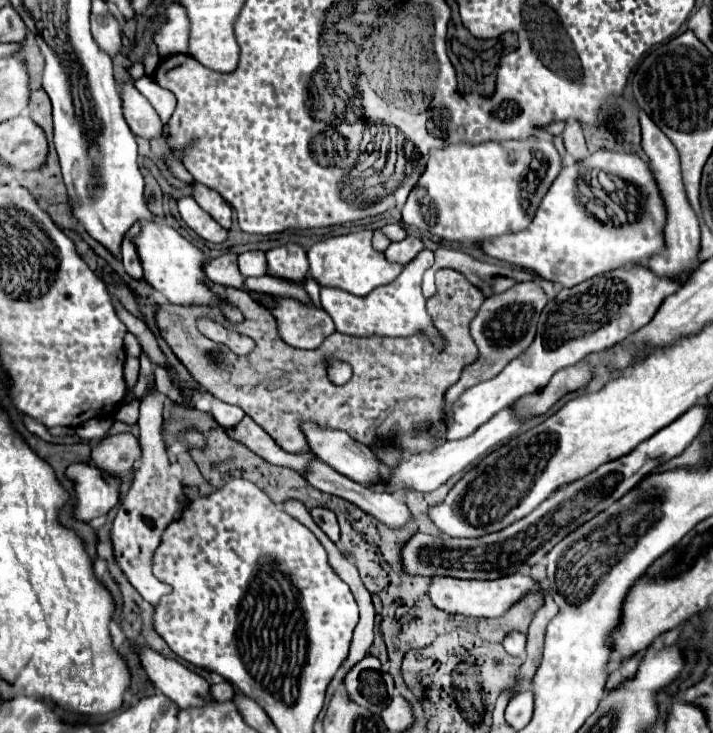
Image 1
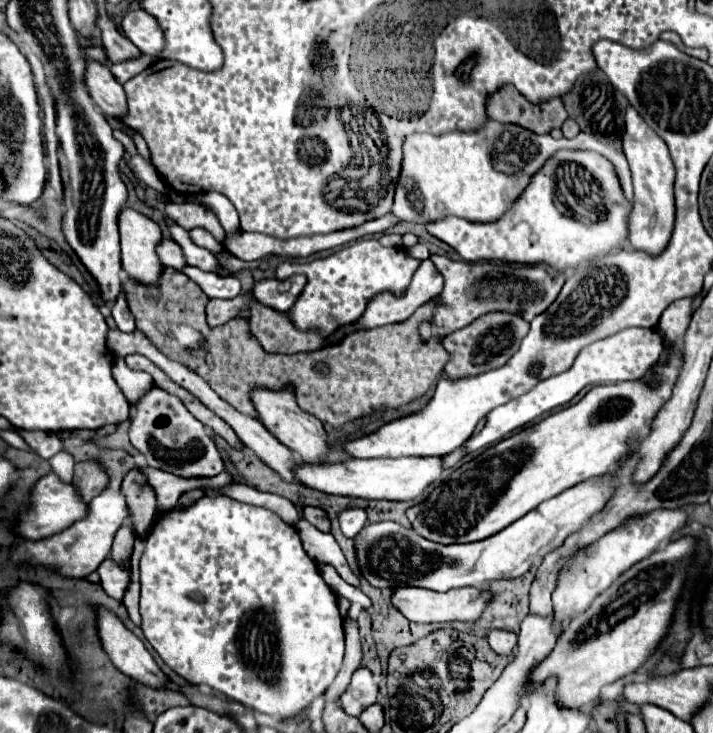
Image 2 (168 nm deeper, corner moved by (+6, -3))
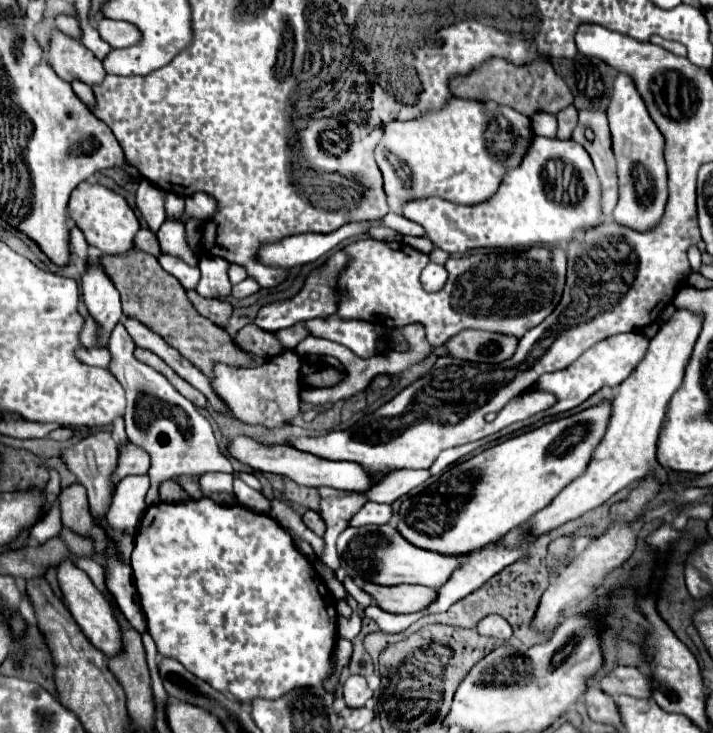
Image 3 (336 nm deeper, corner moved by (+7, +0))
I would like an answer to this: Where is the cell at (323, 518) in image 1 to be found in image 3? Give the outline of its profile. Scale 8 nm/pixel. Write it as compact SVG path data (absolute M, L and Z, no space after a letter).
M306 511L304 515L302 515L302 519L304 519L304 525L308 527L308 529L312 529L316 535L324 535L324 531L326 531L326 525L324 525L324 521L322 521L322 517L316 513L316 511Z

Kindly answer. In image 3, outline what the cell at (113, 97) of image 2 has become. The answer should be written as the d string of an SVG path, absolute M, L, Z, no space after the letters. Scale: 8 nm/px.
M52 31L48 45L50 65L64 81L80 79L88 85L96 85L106 77L102 61L96 59L78 39L72 39L62 31Z

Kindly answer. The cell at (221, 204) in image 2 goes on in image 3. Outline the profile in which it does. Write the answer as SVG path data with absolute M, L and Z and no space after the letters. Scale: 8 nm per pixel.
M194 193L186 199L186 211L184 217L186 219L198 219L198 221L206 221L216 213L216 201L206 195L206 193Z

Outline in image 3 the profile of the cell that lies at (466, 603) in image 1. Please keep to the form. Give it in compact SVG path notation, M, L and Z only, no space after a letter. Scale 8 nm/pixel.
M364 583L362 589L376 601L376 605L386 613L416 613L428 607L436 599L436 591L420 585L372 585Z

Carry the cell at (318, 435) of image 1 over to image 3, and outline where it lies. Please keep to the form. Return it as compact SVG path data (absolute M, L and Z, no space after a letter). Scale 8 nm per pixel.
M284 351L280 357L272 357L260 367L230 367L224 363L216 363L210 381L212 389L216 389L218 397L224 401L232 417L244 423L260 423L268 429L284 425L284 421L296 417L300 411L300 367L302 359L296 351Z

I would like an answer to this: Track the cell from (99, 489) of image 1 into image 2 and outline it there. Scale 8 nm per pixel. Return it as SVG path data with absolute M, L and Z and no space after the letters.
M49 472L47 476L43 476L35 484L35 490L31 494L31 506L29 506L27 514L21 516L17 532L21 536L29 538L29 540L49 538L53 534L63 532L65 528L69 528L77 520L83 520L87 516L87 512L89 512L89 504L81 498L81 494L77 492L77 488L73 484L65 484L55 472Z

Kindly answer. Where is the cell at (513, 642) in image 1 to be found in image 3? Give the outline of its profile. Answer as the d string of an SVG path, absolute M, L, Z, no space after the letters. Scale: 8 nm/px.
M490 615L490 617L484 617L478 625L476 625L476 631L480 635L490 635L490 637L496 637L496 639L504 639L508 641L512 637L512 627L498 615Z

